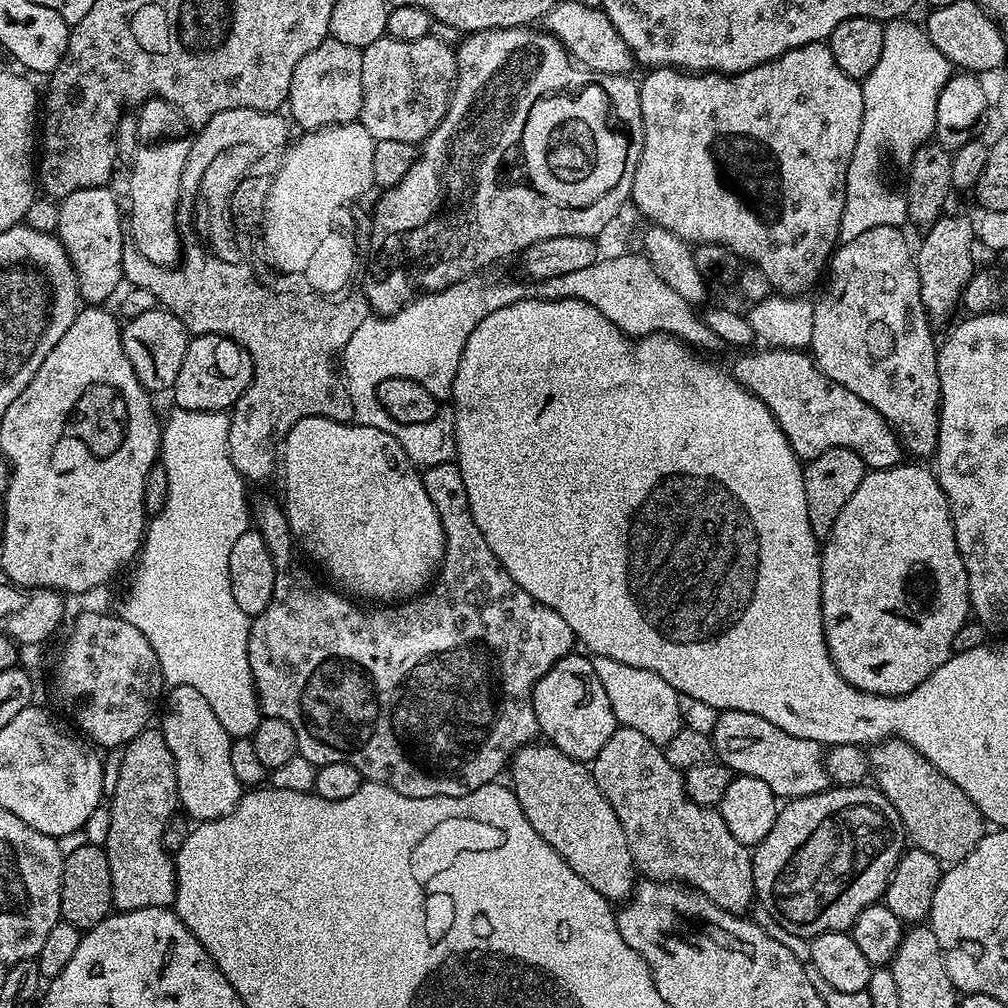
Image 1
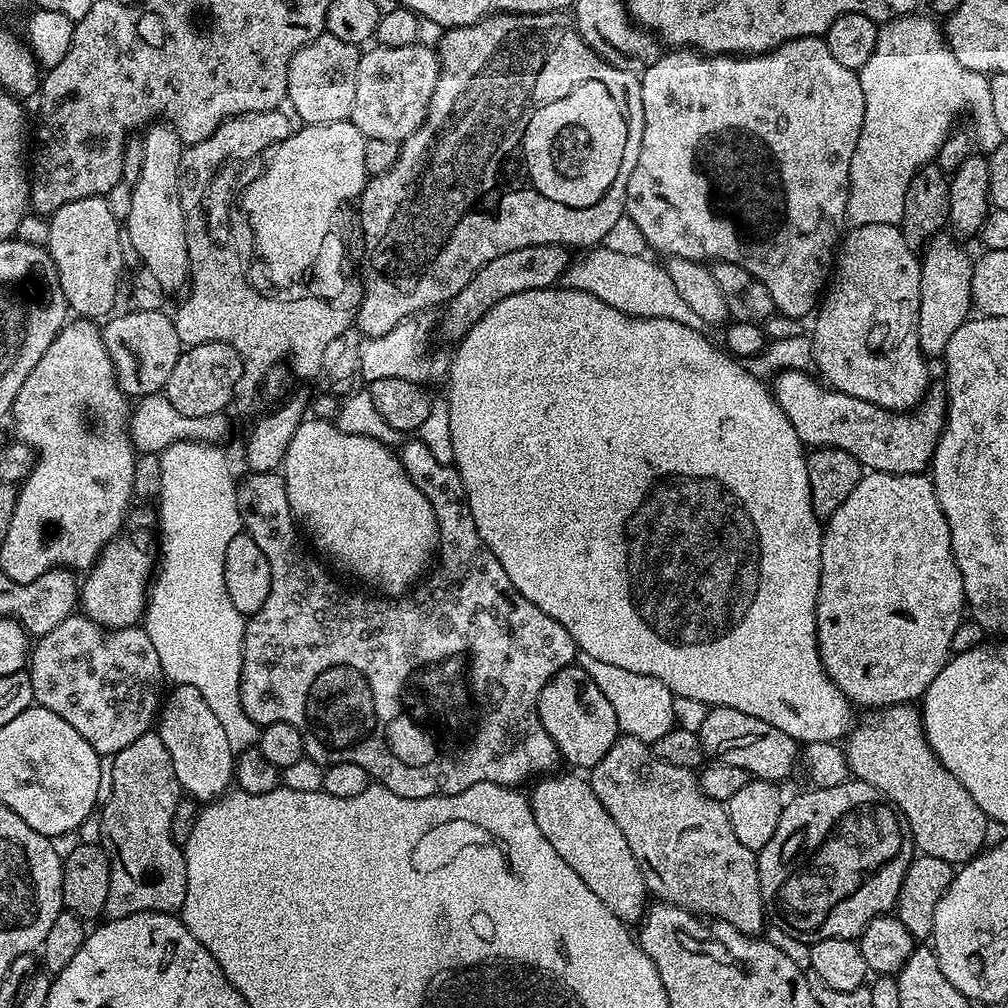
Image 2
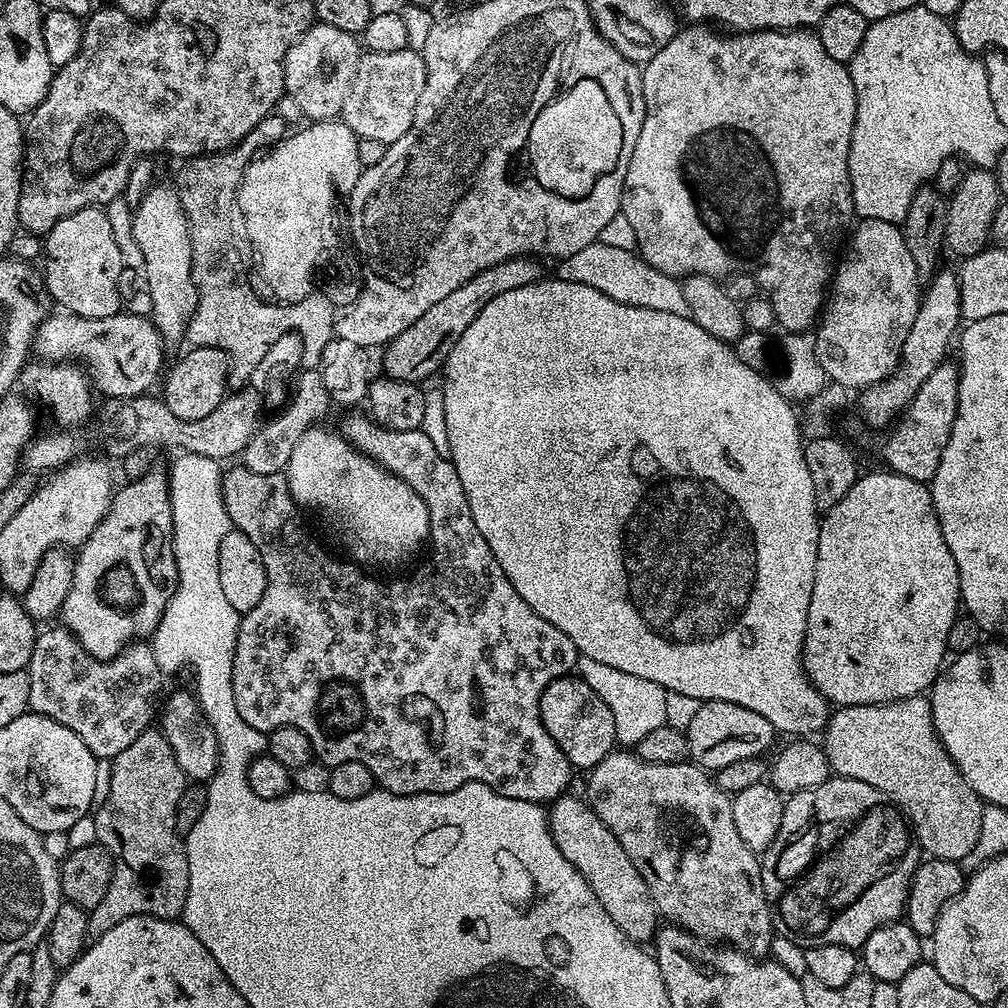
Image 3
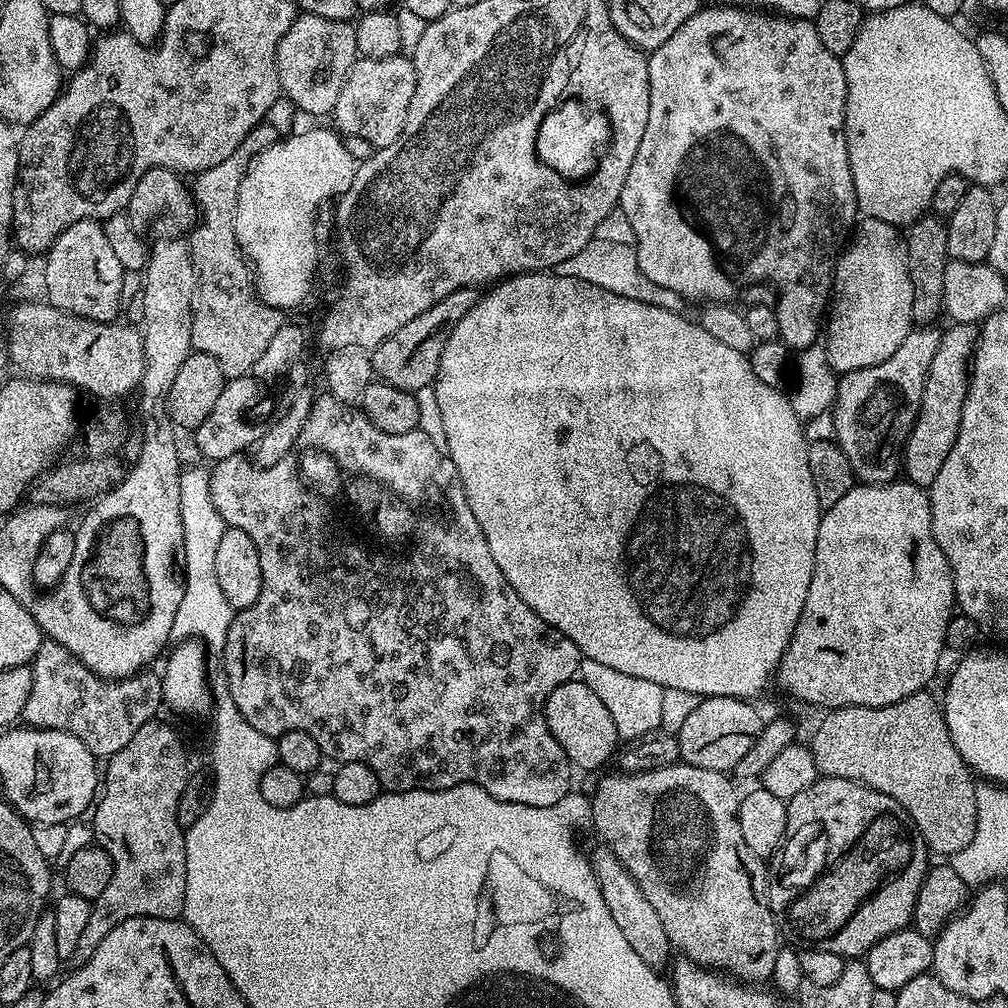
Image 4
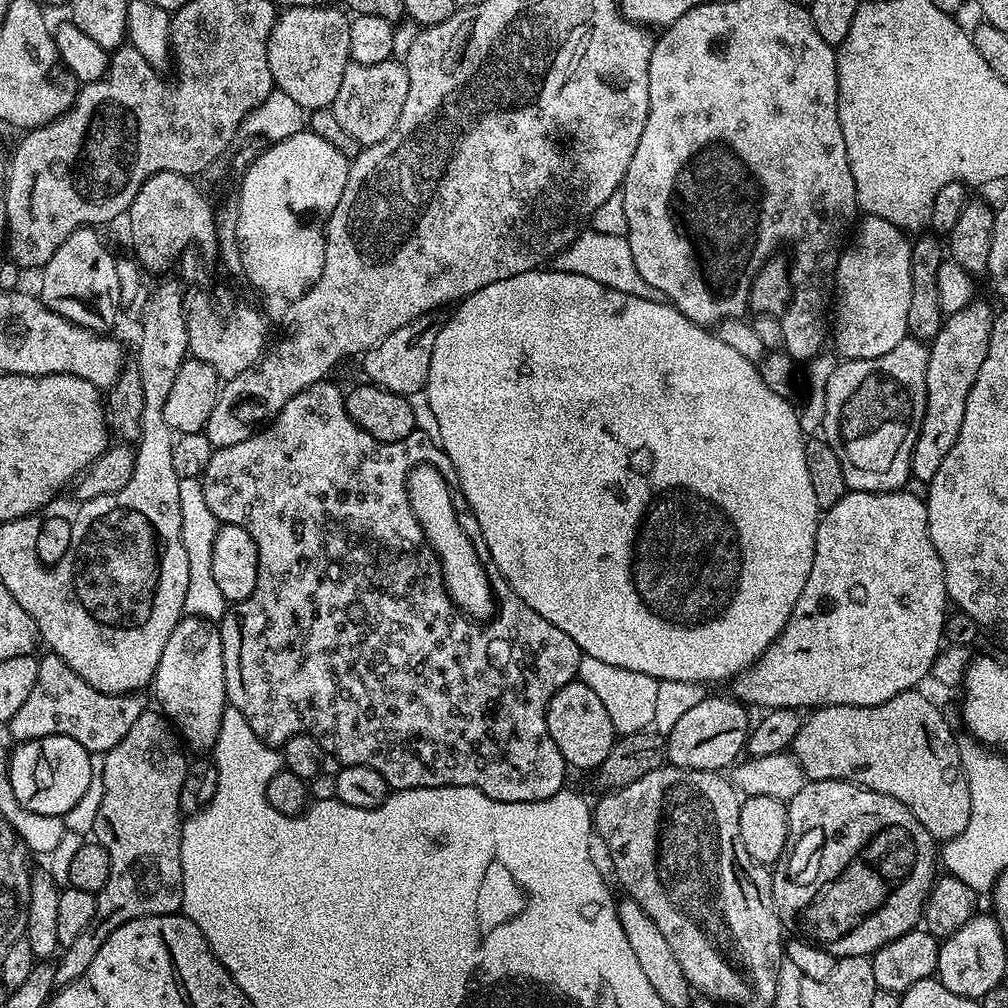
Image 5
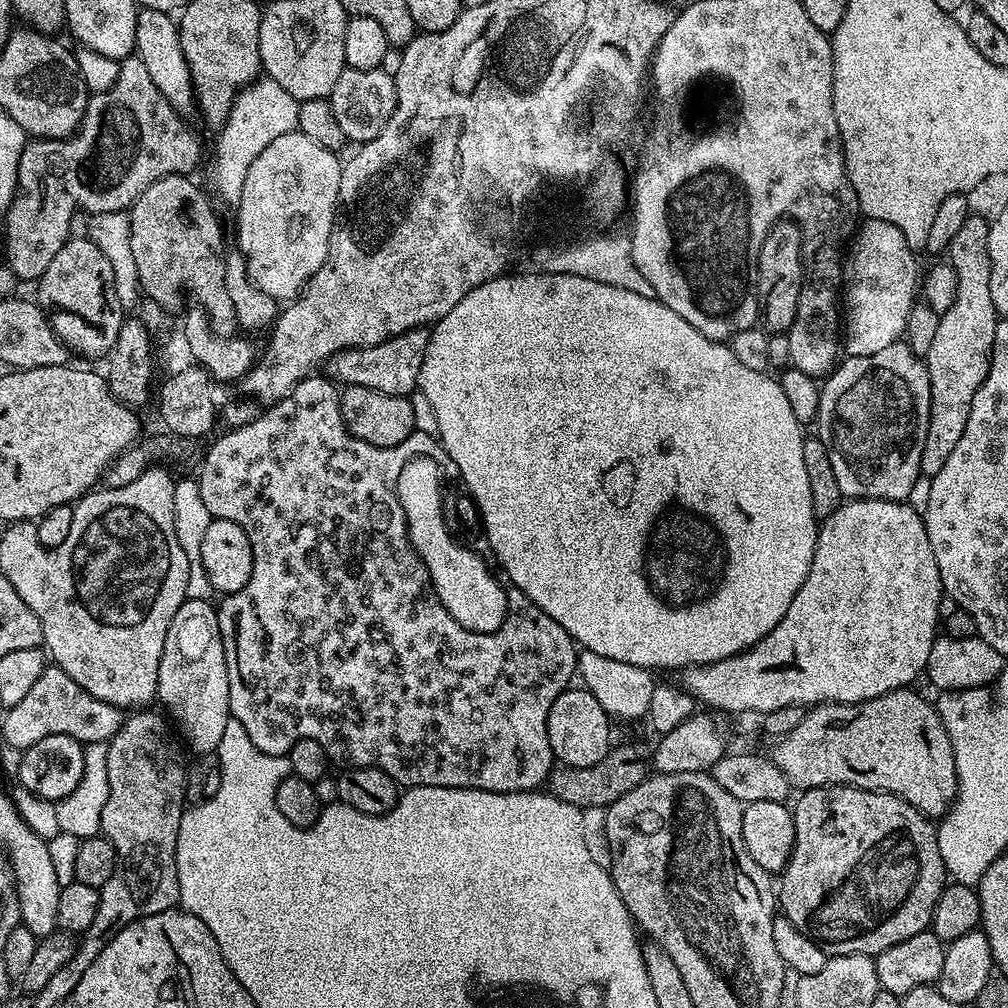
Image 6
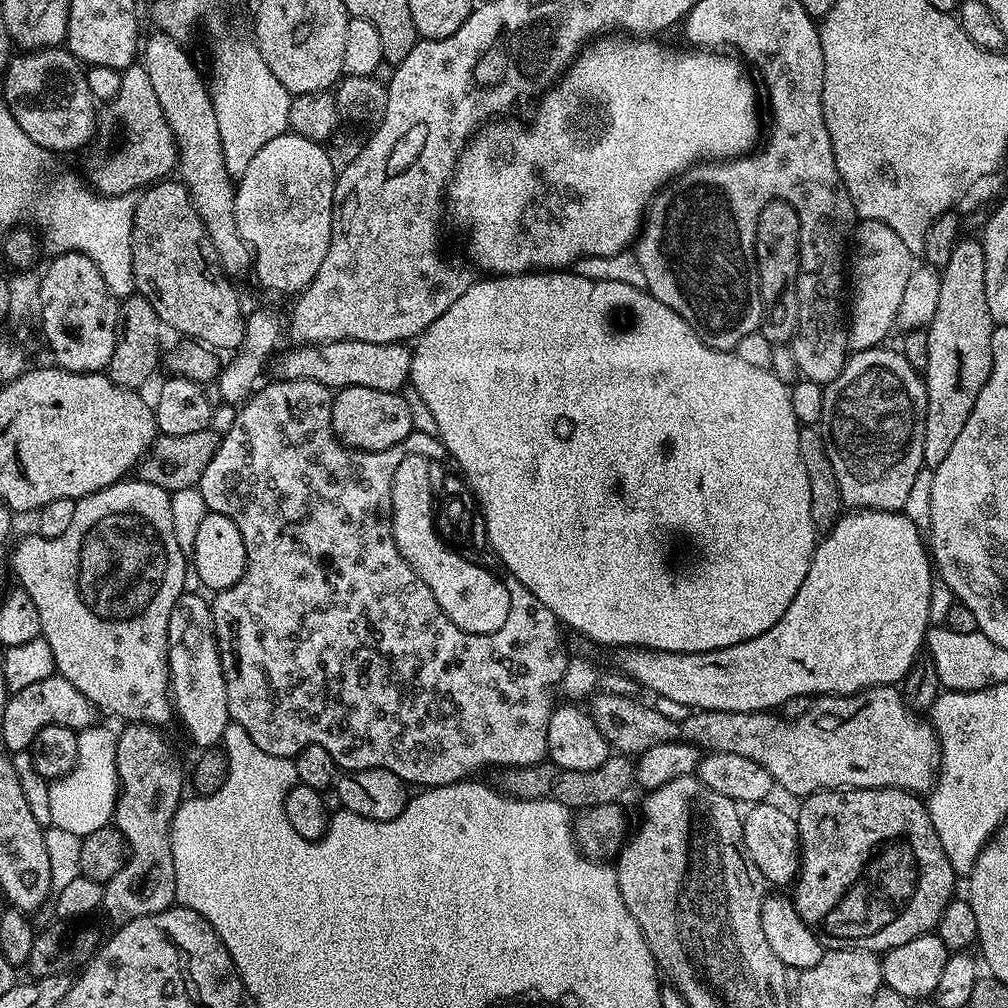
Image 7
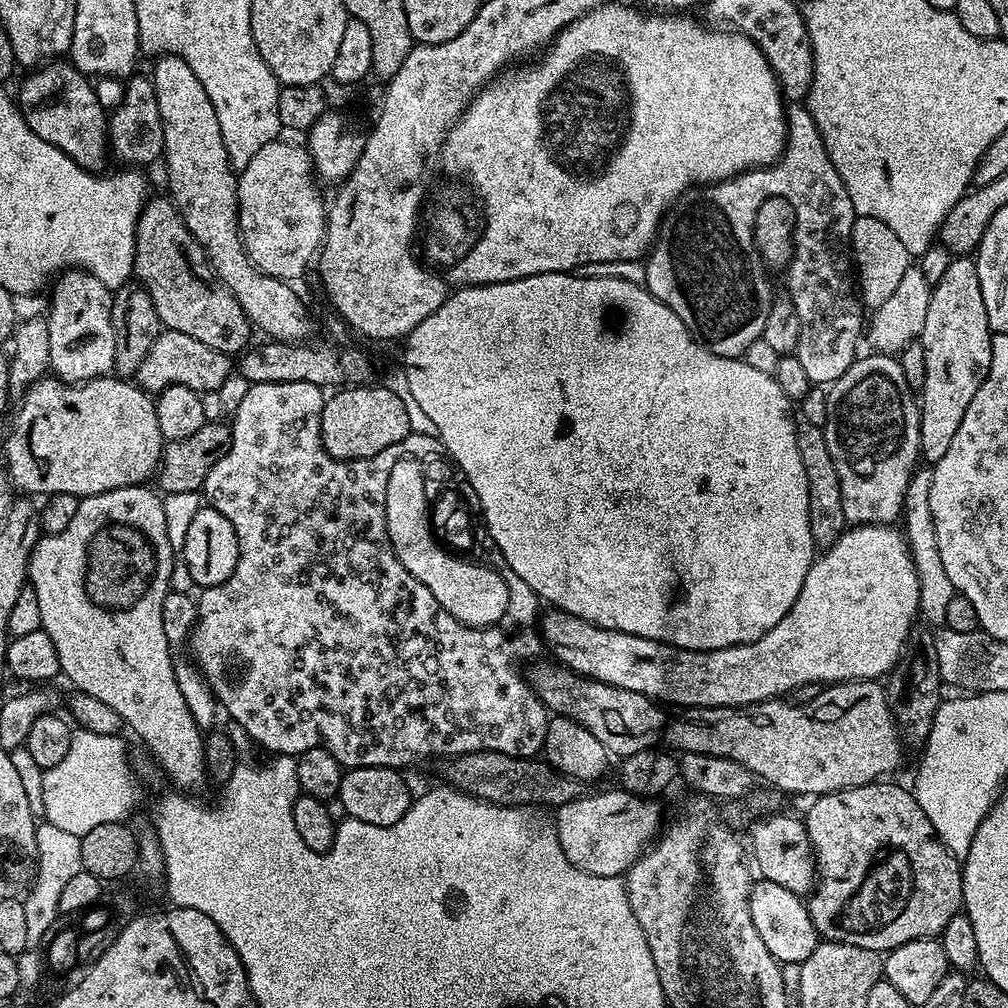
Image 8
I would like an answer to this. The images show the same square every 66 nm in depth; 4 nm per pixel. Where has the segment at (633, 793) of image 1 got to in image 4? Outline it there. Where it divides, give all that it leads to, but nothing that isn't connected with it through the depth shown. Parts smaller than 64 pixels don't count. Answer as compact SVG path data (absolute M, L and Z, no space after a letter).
M677 762L665 768L655 768L649 772L625 772L615 775L602 777L596 784L596 793L591 793L592 819L590 824L591 827L596 827L597 834L604 839L601 841L616 855L618 862L622 862L622 866L630 870L634 882L642 886L642 894L646 894L650 906L654 906L654 910L658 913L662 927L666 929L666 938L672 943L673 949L696 964L703 964L709 970L719 970L729 977L747 982L752 986L763 985L765 983L763 980L771 981L776 971L776 959L782 947L782 936L777 929L774 914L770 910L765 861L753 854L750 846L746 846L742 838L742 826L738 822L741 793L736 792L735 786L737 785L725 773L702 770L698 766L690 766L683 762Z

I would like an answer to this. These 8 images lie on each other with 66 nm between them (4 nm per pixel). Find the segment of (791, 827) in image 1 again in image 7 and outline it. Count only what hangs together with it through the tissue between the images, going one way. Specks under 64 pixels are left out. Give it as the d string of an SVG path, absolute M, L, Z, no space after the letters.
M846 788L816 792L812 796L803 797L801 804L804 805L796 816L796 825L800 831L800 871L796 873L790 899L795 904L802 922L810 926L810 930L825 949L861 948L867 952L883 954L889 952L894 946L902 946L914 938L929 935L935 929L940 923L946 906L954 898L955 892L952 891L956 888L958 877L956 871L950 866L950 858L946 858L946 850L942 850L942 842L938 842L938 834L930 822L925 801L919 795L904 792L900 788Z

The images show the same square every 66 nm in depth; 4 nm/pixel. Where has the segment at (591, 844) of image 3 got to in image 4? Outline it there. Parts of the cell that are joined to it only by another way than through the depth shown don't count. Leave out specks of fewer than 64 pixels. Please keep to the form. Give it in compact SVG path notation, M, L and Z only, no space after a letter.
M607 846L599 847L590 852L592 873L596 876L598 886L602 890L602 898L611 916L614 917L618 930L622 930L626 942L630 942L634 954L638 954L642 962L646 962L654 969L663 969L663 964L669 963L668 955L673 955L674 949L672 943L666 938L666 929L662 927L658 913L654 910L654 906L650 906L646 894L642 894L642 886L634 882L630 870L626 870L626 866L618 862L616 855Z

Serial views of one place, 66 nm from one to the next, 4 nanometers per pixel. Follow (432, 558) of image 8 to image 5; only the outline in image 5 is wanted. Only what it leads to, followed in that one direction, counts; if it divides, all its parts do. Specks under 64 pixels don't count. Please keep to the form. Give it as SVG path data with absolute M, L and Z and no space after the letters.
M419 464L412 468L406 486L415 517L423 526L423 534L440 560L444 584L453 604L473 621L490 620L496 612L495 592L492 591L485 563L481 562L475 546L456 516L456 508L448 490L449 481L432 464Z

